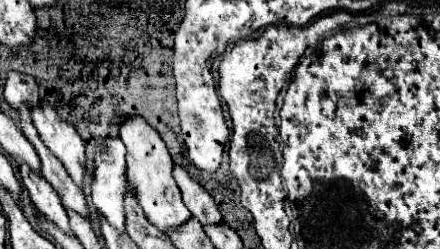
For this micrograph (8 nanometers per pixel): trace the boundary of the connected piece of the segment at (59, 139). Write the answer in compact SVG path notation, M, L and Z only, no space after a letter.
M41 101L41 107L31 111L33 125L37 127L47 149L63 163L73 183L83 189L85 181L85 143L79 133L61 121L61 117Z

